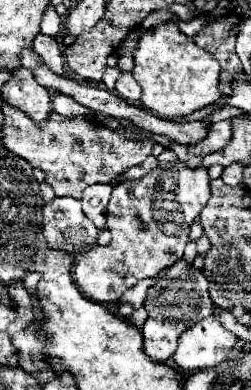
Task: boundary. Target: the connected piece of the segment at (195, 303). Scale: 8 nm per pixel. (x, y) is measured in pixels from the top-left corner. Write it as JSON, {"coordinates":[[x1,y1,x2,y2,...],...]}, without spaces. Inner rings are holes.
{"coordinates":[[183,258,175,264,171,264,167,268,167,274,161,278,155,278,155,284,149,286,147,290,147,312,149,312,149,320,167,320,167,336,163,336,163,340,159,340,159,336,151,336,151,324,143,324,143,328,147,328,147,332,141,332,145,338,145,354,149,354,153,360,167,360,173,356,177,344,179,344,179,336,191,328,191,324,207,318,213,314,213,300,209,296,207,278,203,274,193,274,199,272,195,270,189,262,185,262],[171,270,187,270,187,278,173,278]]}

